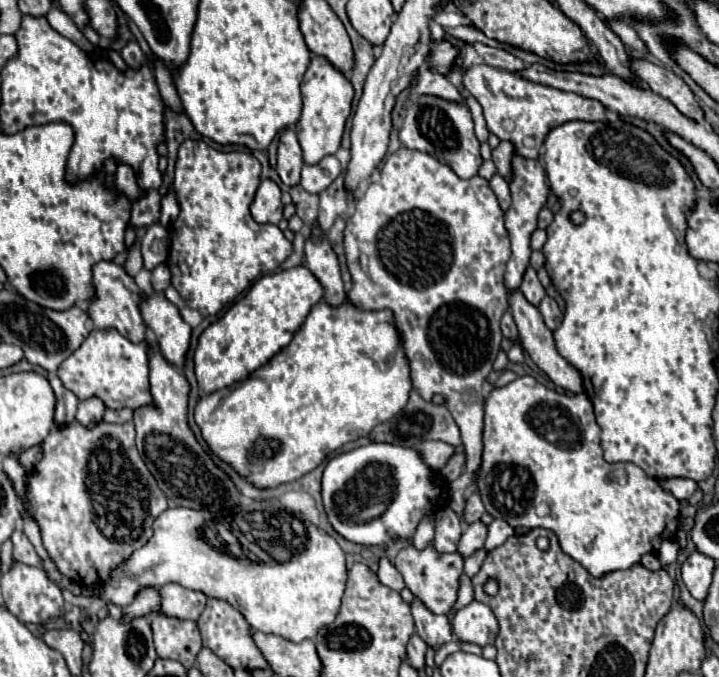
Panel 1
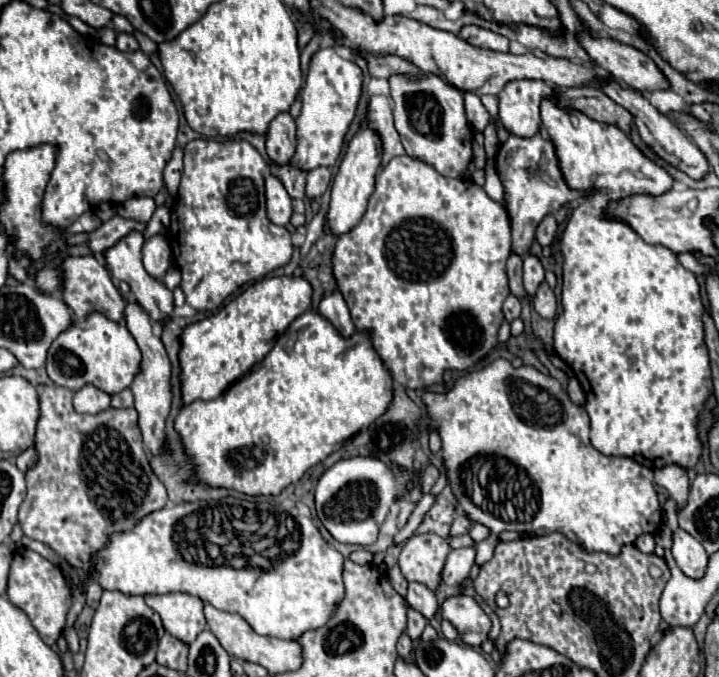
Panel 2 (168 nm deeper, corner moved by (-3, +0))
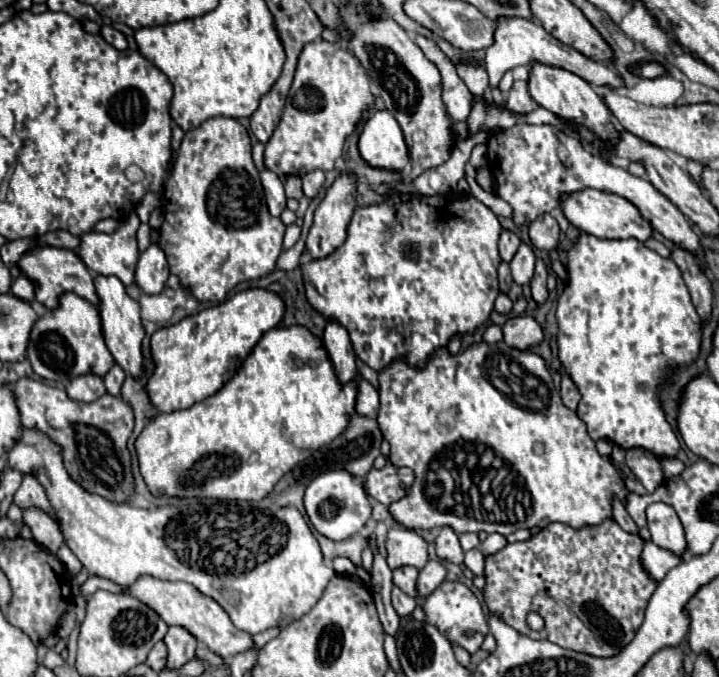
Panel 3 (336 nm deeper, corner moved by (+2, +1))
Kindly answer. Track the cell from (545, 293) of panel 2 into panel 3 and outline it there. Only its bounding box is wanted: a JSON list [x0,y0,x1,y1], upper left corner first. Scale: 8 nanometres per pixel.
[531,261,547,305]

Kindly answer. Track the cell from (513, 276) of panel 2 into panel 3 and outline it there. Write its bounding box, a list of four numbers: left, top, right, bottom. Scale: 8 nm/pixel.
[499,231,521,263]

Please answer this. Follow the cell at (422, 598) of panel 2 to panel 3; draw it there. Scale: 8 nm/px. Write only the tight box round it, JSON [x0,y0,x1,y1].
[393,567,419,597]

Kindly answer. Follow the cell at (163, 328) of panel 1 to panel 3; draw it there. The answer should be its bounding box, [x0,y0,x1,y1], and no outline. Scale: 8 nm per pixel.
[79,213,141,285]

